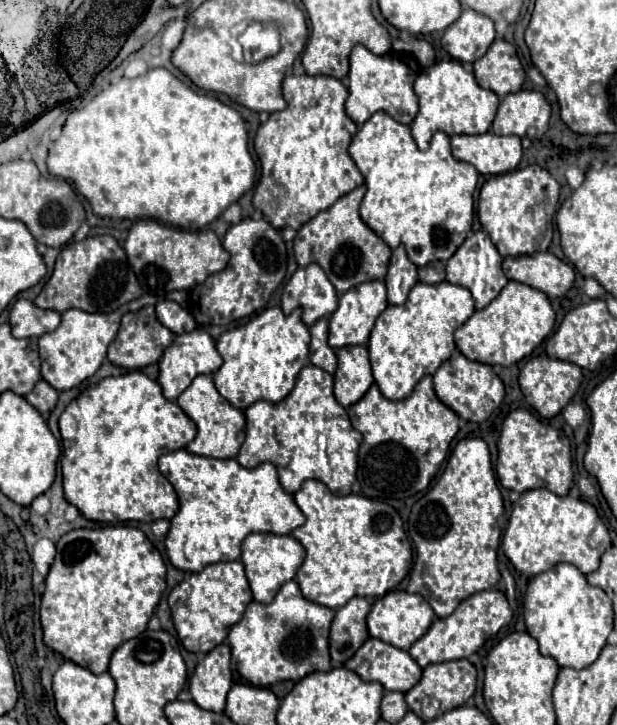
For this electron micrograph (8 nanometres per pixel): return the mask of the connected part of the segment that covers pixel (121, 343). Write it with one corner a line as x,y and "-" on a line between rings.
145,305
139,311
129,311
129,313
123,315
119,333
117,333
115,341
109,345
107,357
115,367
143,369
151,363
157,363
161,359
165,347
169,347
169,343
173,343
173,333
157,321
153,305

